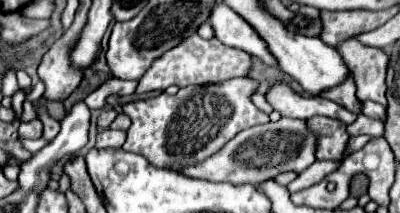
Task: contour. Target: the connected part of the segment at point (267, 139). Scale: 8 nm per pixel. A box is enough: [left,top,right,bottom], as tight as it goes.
[180,119,314,185]

